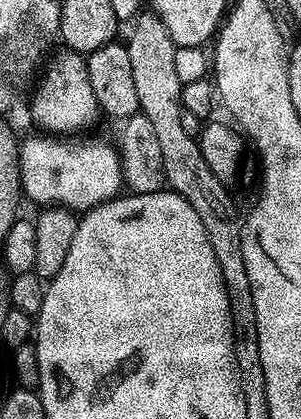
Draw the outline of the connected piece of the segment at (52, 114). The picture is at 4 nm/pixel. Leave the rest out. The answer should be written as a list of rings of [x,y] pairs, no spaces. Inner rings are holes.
[[[62,51],[55,58],[52,56],[46,62],[41,76],[38,78],[39,86],[31,97],[31,117],[40,125],[40,130],[51,135],[71,135],[87,129],[98,117],[101,110],[93,91],[89,87],[89,71],[87,59],[84,54]],[[51,61],[51,62],[50,62]]]

